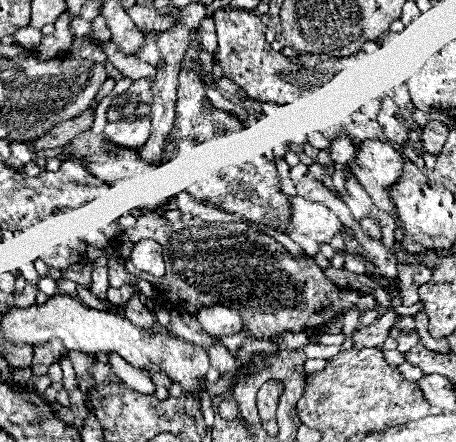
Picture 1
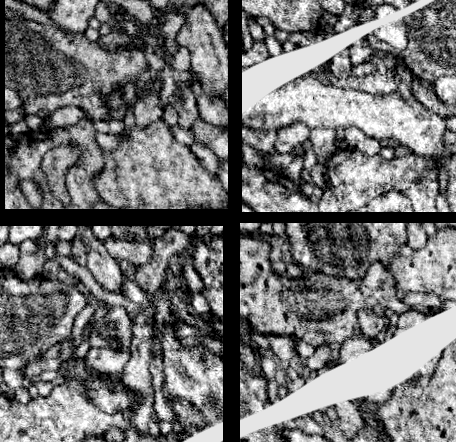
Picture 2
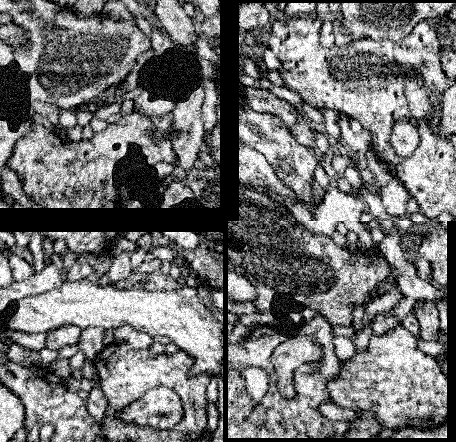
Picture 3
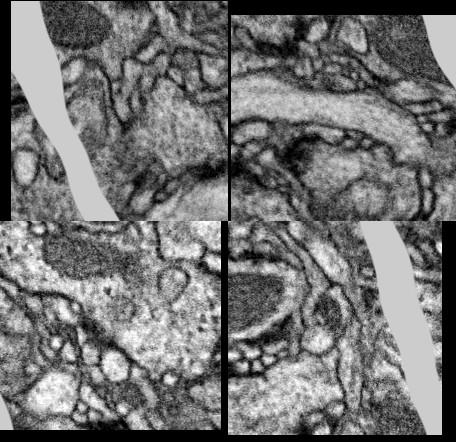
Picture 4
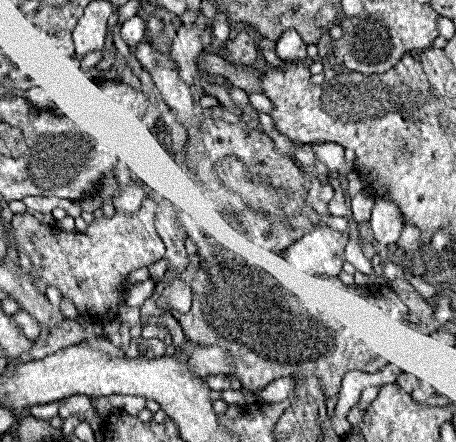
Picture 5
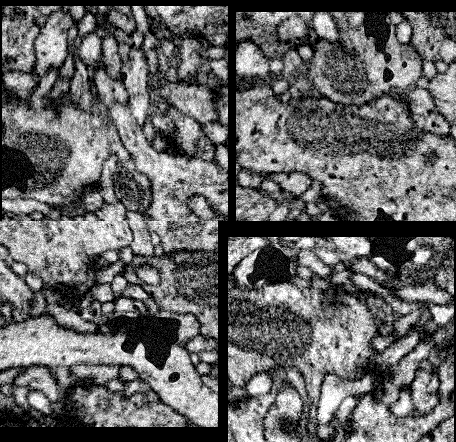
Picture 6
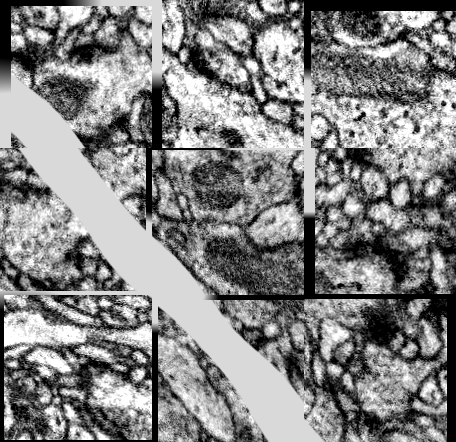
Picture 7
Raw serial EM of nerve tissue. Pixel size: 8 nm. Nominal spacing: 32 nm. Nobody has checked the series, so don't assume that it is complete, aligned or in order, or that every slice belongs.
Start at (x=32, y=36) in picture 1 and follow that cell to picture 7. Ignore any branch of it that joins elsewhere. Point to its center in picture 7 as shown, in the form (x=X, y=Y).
(x=36, y=36)

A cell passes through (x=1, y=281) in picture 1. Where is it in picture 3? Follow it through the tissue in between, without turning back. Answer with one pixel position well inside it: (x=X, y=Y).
(x=21, y=270)

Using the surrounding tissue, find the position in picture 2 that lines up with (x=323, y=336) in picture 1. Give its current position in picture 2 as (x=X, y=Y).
(x=107, y=110)

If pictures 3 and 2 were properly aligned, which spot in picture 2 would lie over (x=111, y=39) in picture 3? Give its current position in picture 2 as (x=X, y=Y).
(x=49, y=300)

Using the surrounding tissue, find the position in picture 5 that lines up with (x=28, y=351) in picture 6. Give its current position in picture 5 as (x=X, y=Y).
(x=68, y=383)

